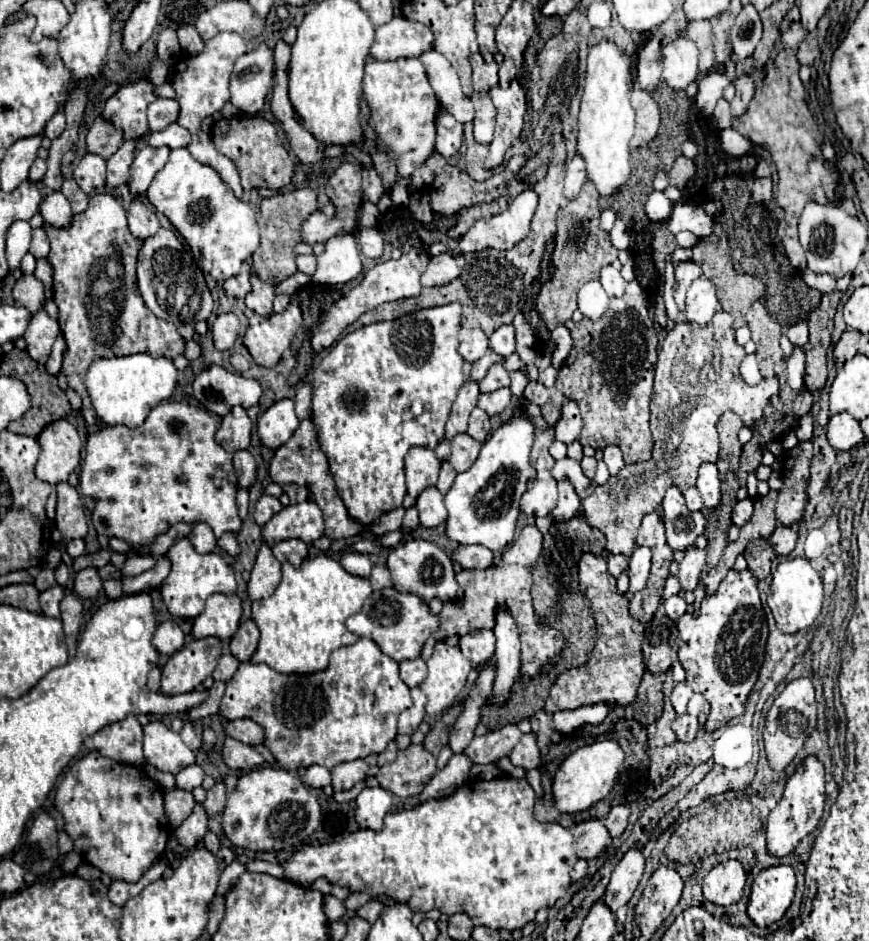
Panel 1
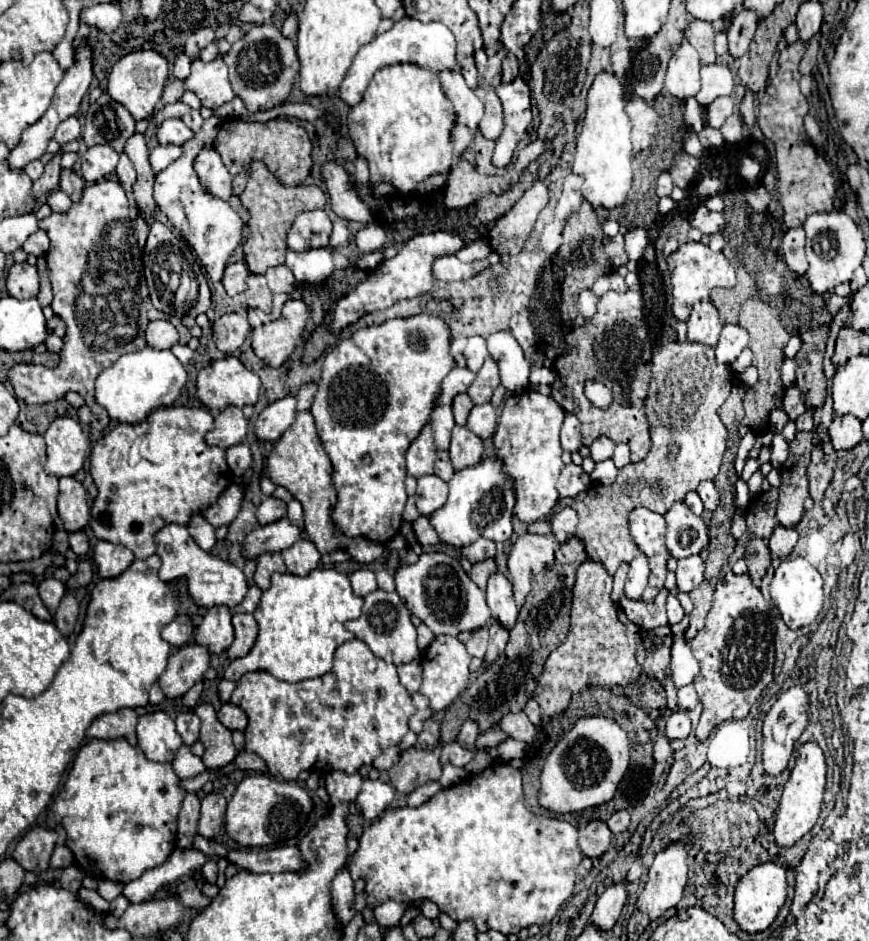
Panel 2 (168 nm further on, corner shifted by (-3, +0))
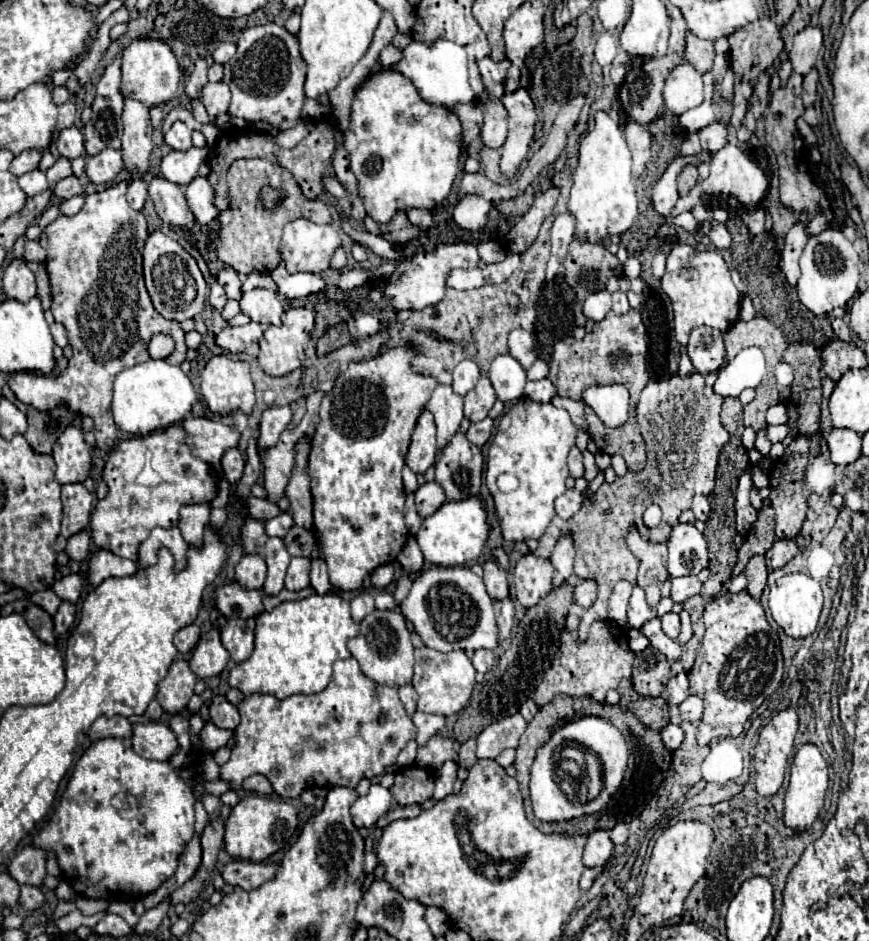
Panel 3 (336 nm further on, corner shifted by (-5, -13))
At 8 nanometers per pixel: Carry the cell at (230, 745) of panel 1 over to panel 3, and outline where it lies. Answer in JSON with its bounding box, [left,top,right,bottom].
[242,774,274,794]

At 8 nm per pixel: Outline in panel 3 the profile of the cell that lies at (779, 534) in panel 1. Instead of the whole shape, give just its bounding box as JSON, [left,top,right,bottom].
[766,540,798,570]

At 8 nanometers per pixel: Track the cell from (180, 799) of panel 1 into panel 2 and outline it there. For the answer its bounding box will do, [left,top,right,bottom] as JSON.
[178,793,200,849]

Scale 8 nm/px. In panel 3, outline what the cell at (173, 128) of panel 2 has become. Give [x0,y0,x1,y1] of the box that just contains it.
[164,122,192,152]

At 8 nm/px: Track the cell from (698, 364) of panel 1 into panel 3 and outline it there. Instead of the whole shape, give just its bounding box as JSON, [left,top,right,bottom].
[534,372,730,640]

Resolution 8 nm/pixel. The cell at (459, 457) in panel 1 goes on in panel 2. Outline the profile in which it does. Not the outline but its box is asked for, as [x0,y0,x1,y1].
[448,425,482,471]

